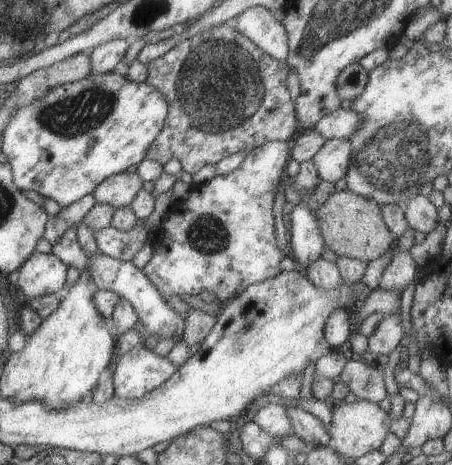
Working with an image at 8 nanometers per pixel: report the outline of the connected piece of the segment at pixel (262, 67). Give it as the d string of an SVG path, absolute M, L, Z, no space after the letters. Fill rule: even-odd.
M219 24L214 26L214 28L208 28L208 30L202 30L200 34L195 34L190 36L178 44L174 44L168 52L164 52L162 56L150 60L147 64L147 77L145 80L146 84L152 85L166 100L168 104L168 112L166 118L164 119L164 126L160 128L158 136L152 140L152 144L148 146L146 150L145 158L148 160L156 160L162 166L171 158L176 158L181 164L182 171L189 172L191 175L196 174L202 166L207 166L208 164L214 165L215 163L222 160L230 154L236 152L250 152L250 149L262 146L262 144L268 141L286 141L291 139L292 134L296 132L296 113L294 112L294 106L292 106L292 100L290 100L290 95L288 94L286 76L288 76L289 66L286 61L279 61L272 59L265 52L262 52L258 46L255 46L254 42L250 42L242 32L236 32L234 28L228 27L224 24Z

